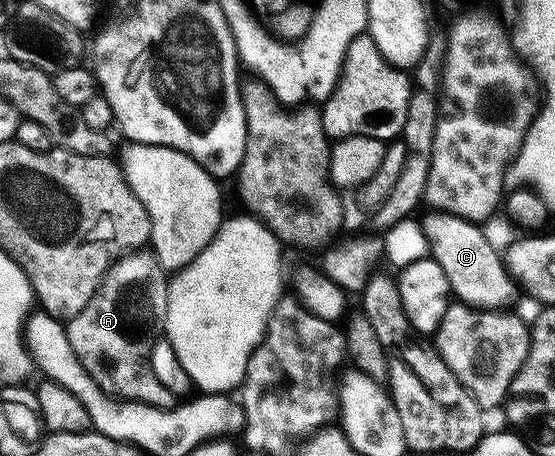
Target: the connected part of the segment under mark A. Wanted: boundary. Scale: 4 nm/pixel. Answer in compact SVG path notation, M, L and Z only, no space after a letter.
M130 253L113 263L112 268L104 275L104 282L100 284L100 290L86 305L86 309L82 309L82 313L78 313L73 319L67 320L66 330L70 341L70 349L74 349L78 361L82 361L82 369L86 369L86 373L90 373L90 377L94 379L105 394L121 401L144 403L150 407L171 409L177 406L177 396L172 395L170 389L166 389L166 385L162 385L162 381L158 381L158 377L154 377L154 373L146 362L144 330L151 325L152 318L155 315L157 318L158 312L163 308L166 287L162 279L160 283L159 277L156 276L158 267L153 256L148 253L144 254Z

